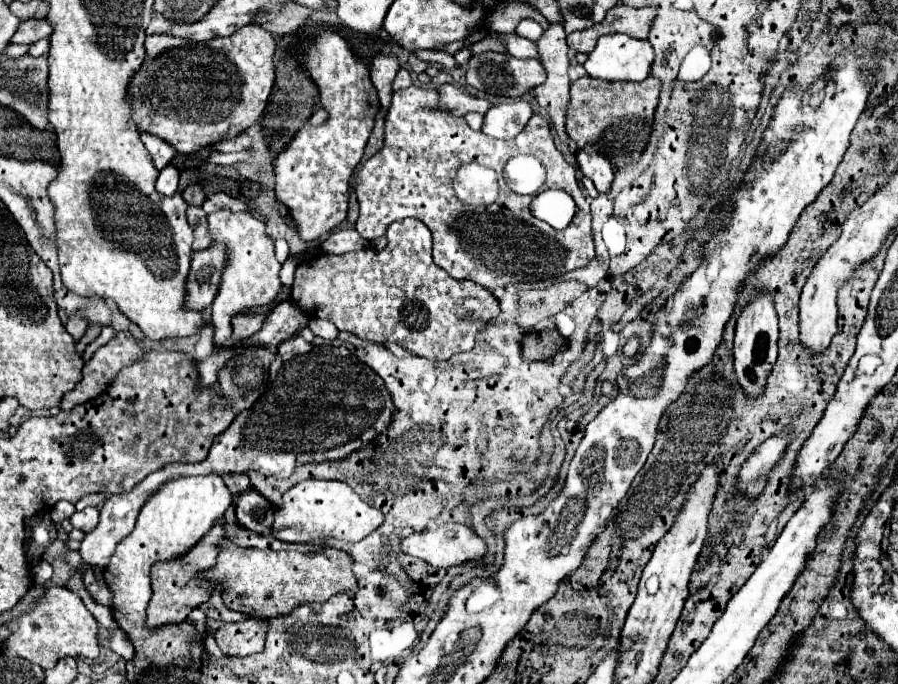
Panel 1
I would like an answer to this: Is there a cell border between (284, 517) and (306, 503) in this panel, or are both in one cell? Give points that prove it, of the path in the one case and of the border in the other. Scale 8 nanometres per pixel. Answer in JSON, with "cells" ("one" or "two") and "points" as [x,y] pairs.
{"cells":"one","points":[[294,507]]}

